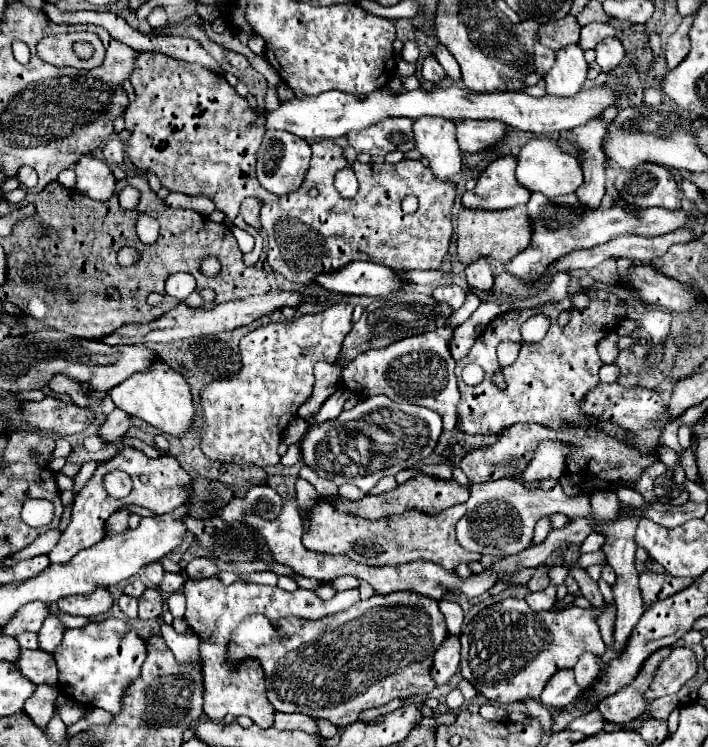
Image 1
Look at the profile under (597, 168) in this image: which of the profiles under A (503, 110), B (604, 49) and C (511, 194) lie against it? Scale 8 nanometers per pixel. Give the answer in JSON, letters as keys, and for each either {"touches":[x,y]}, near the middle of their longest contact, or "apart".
{"A":{"touches":[580,125]},"B":"apart","C":"apart"}

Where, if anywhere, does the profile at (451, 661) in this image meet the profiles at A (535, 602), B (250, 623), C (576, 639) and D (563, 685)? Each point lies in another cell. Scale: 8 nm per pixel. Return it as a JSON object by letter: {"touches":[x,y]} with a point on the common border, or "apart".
{"A":"apart","B":{"touches":[432,660]},"C":{"touches":[460,653]},"D":"apart"}

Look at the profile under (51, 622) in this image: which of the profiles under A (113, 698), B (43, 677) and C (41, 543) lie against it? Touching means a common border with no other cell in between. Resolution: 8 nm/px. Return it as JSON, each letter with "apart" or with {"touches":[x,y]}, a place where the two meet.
{"A":{"touches":[60,641]},"B":{"touches":[45,651]},"C":"apart"}

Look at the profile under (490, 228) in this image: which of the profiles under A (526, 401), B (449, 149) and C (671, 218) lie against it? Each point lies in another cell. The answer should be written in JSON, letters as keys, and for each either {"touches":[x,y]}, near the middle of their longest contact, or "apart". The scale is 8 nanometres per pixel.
{"A":"apart","B":"apart","C":{"touches":[530,237]}}

